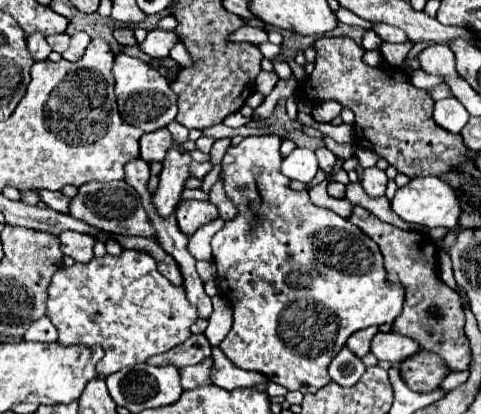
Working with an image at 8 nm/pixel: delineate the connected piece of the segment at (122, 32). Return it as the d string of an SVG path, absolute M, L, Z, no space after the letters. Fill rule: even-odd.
M116 28L114 30L114 38L118 40L118 44L130 44L134 46L136 44L136 38L134 38L134 30L132 28Z

